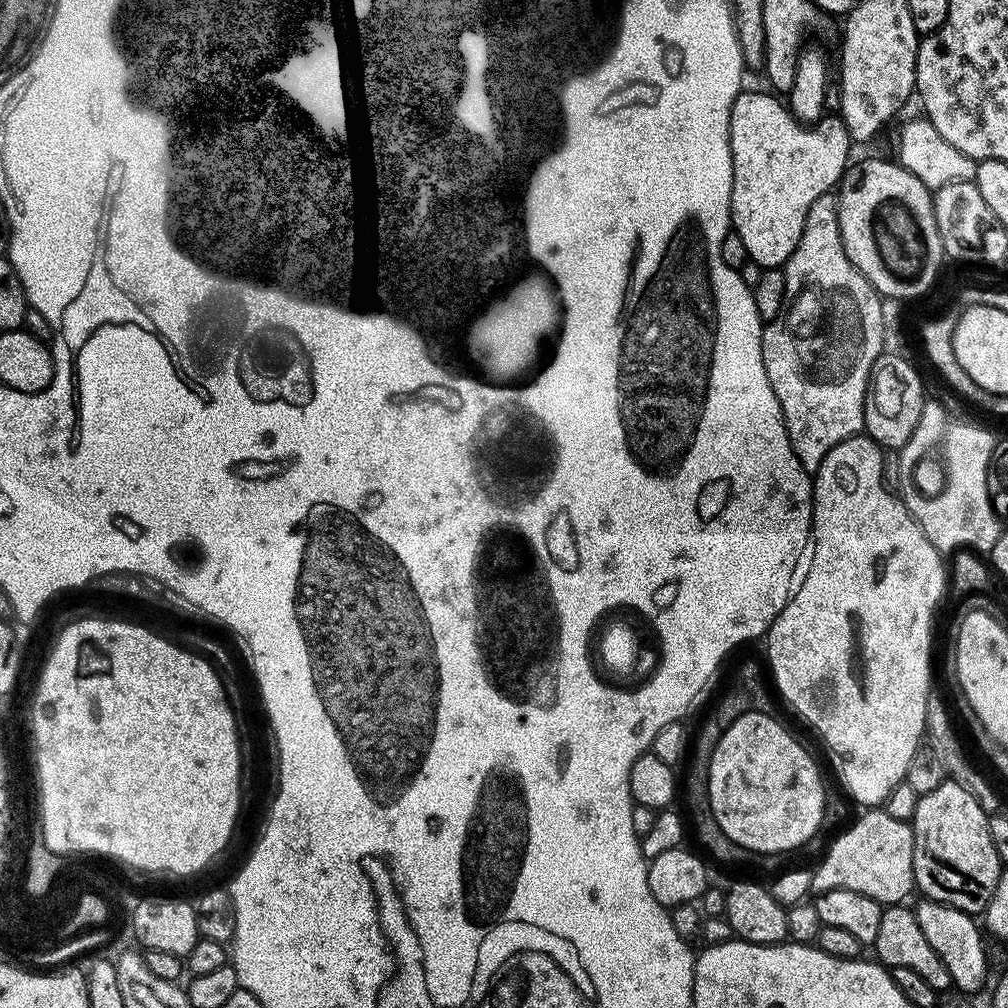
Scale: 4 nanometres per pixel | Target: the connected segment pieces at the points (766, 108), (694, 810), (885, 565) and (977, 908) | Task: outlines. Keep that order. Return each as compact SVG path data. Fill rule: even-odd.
M741 91L730 110L730 150L732 151L732 211L731 231L740 239L744 256L766 268L787 264L802 238L806 214L810 206L839 185L849 167L848 147L854 144L839 115L828 114L824 119L805 126L792 115L792 109L779 95Z
M744 664L736 672L736 680L740 685L733 692L728 692L716 704L716 709L704 720L704 725L700 728L700 733L695 733L694 743L690 748L690 759L687 761L688 773L682 776L682 800L688 807L686 811L687 819L690 821L690 828L696 831L696 840L713 856L716 860L721 860L724 864L749 864L756 868L760 864L761 857L755 852L749 852L748 849L738 846L728 837L726 830L718 826L718 822L712 813L710 798L708 797L708 763L712 757L712 751L716 743L722 738L722 734L732 723L745 716L746 713L753 711L754 704L751 704L752 688L751 684L756 684L760 680L760 668L756 664ZM692 756L692 761L691 760Z
M866 434L846 438L822 462L822 466L814 474L812 486L812 534L810 537L810 556L808 573L804 581L795 585L788 598L788 604L778 614L776 621L766 633L768 640L768 660L772 663L772 676L776 679L776 688L816 727L816 732L837 752L844 756L840 764L840 780L844 788L860 804L864 806L880 806L894 790L894 786L905 783L908 767L916 751L922 747L926 736L928 715L926 706L930 689L928 683L932 680L932 611L940 600L944 588L946 592L946 560L940 549L933 546L930 538L924 536L918 522L908 513L908 507L903 499L888 493L883 470L885 449L874 443Z
M945 778L938 790L930 790L930 794L920 798L910 821L914 834L914 884L919 891L920 888L924 891L927 899L969 914L980 914L987 909L1002 871L998 850L994 850L994 838L990 838L988 817L989 813L982 810L974 794L951 778Z

